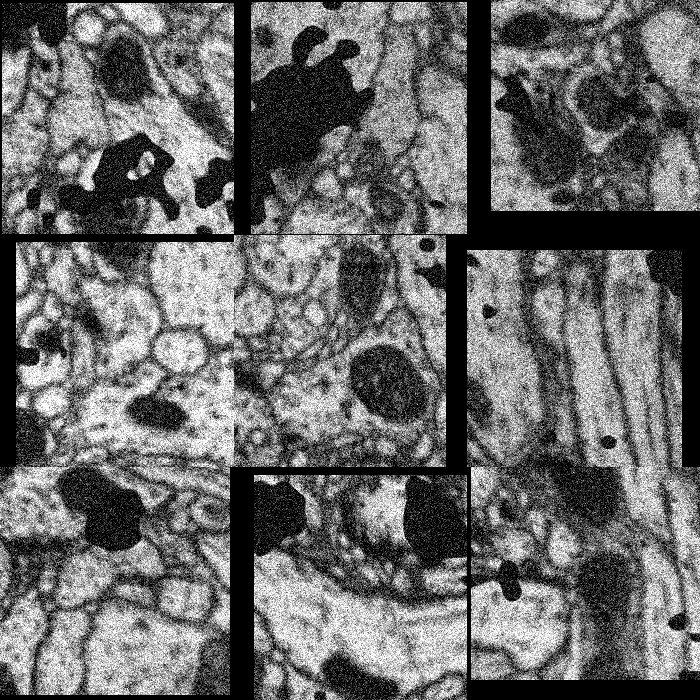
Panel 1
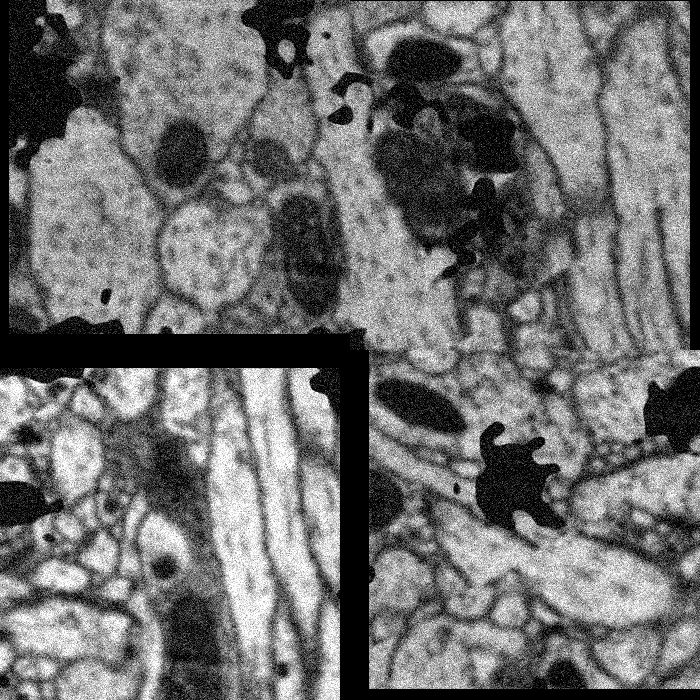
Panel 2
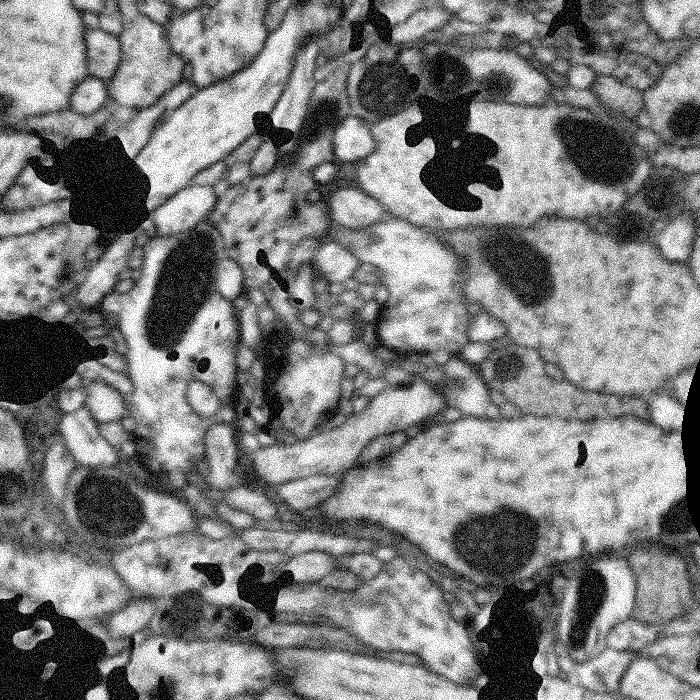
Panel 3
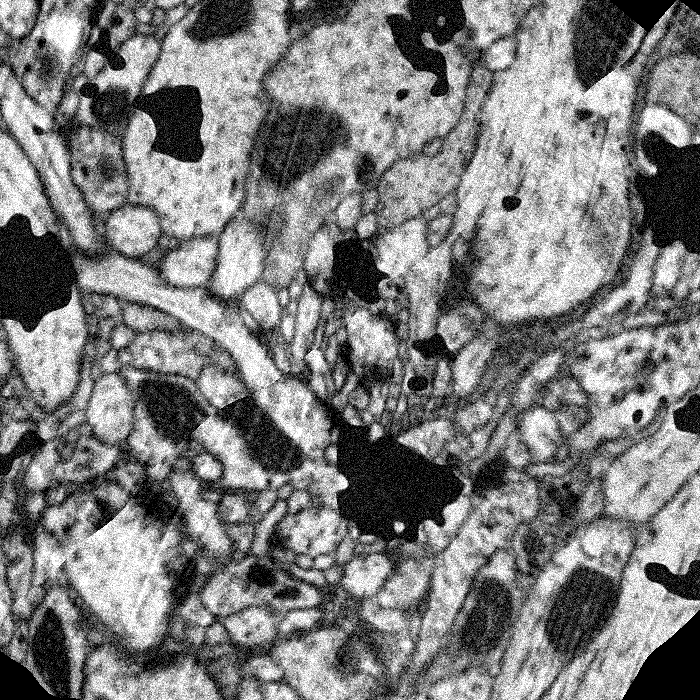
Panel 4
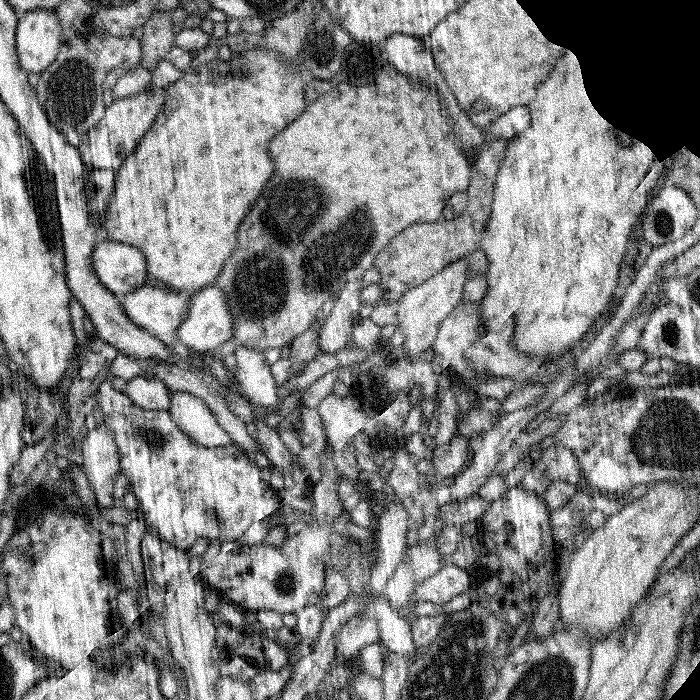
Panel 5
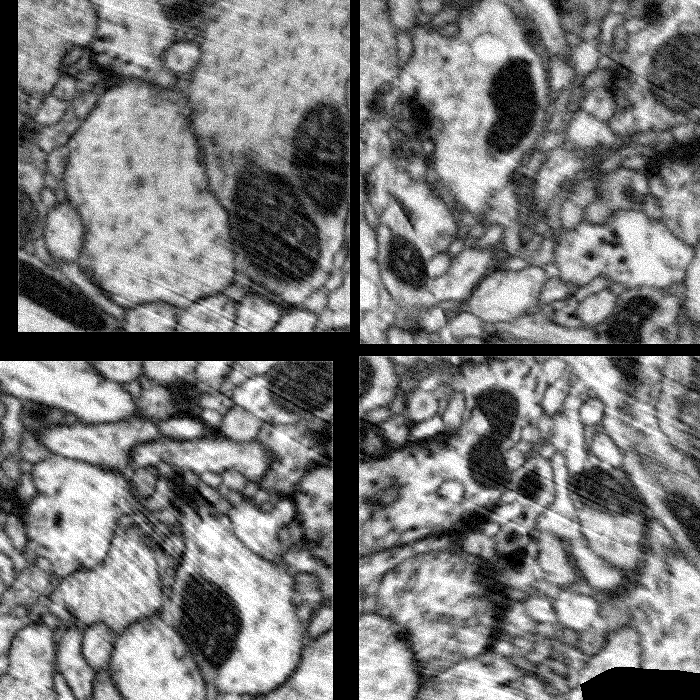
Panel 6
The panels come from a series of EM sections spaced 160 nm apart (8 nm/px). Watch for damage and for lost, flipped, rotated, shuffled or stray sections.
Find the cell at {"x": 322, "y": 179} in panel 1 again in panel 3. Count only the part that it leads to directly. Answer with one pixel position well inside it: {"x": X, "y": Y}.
{"x": 482, "y": 328}

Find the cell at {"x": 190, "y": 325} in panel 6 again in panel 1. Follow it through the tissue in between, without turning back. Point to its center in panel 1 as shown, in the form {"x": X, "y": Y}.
{"x": 253, "y": 309}

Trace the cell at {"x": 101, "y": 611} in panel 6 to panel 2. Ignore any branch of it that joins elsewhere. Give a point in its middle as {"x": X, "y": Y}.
{"x": 399, "y": 582}

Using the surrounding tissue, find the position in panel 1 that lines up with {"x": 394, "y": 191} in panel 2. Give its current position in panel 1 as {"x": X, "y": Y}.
{"x": 511, "y": 145}

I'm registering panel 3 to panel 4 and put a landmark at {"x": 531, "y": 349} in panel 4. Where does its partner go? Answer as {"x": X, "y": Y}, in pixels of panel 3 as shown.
{"x": 385, "y": 528}

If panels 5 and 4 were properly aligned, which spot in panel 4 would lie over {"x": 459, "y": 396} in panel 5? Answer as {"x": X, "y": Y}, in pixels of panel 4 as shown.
{"x": 455, "y": 322}

